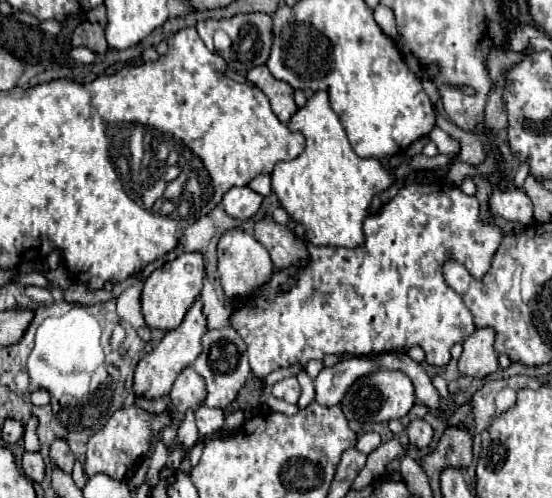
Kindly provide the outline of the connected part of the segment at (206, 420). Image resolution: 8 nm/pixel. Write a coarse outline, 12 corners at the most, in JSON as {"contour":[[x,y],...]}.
{"contour":[[202,406],[196,410],[200,438],[224,426],[224,410]]}

